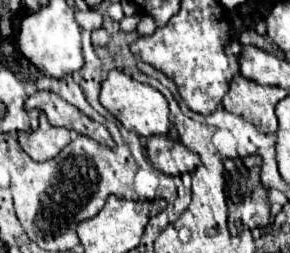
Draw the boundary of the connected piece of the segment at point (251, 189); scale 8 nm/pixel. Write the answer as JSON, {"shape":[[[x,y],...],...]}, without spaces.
{"shape":[[[252,154],[246,158],[224,160],[224,180],[228,198],[242,202],[244,228],[254,230],[270,222],[270,204],[264,186],[260,184],[262,158]]]}

